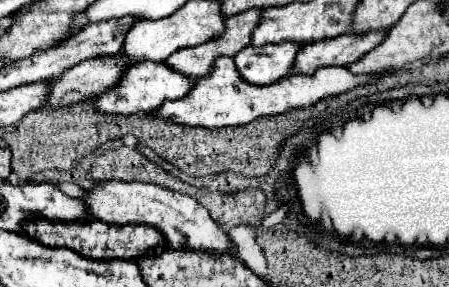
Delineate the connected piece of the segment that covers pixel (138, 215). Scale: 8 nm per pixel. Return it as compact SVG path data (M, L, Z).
M107 180L99 182L93 190L87 190L87 208L95 220L107 224L149 224L155 226L167 240L171 248L189 248L199 252L209 252L213 256L221 254L235 254L231 238L225 234L215 220L211 220L209 212L201 208L199 202L193 198L159 188L155 184L143 182L117 182Z

